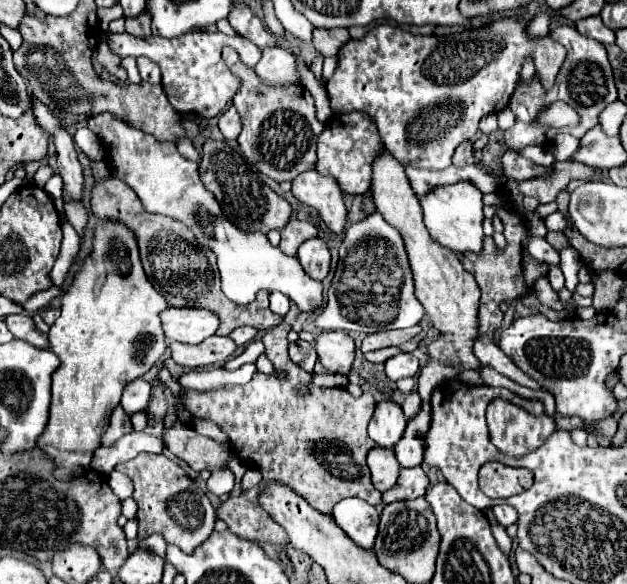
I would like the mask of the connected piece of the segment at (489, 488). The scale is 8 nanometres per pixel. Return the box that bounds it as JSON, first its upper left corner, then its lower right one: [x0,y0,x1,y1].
[480,462,534,498]

